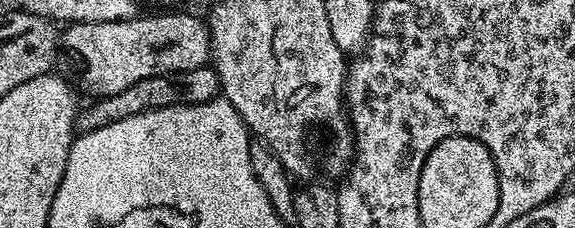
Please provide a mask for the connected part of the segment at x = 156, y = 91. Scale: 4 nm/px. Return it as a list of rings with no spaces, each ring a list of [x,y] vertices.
[[[208,65],[206,67],[198,67],[197,69],[189,69],[188,71],[173,71],[170,75],[154,75],[153,77],[145,77],[141,81],[137,81],[134,85],[128,85],[126,89],[121,89],[121,93],[113,93],[96,98],[95,103],[91,103],[82,108],[79,114],[74,116],[73,127],[76,132],[96,131],[105,125],[113,125],[113,121],[125,121],[125,117],[133,117],[137,113],[145,113],[146,111],[156,111],[157,109],[165,109],[171,107],[175,103],[204,103],[210,99],[216,98],[220,94],[221,88],[219,78],[215,72],[215,68]]]

